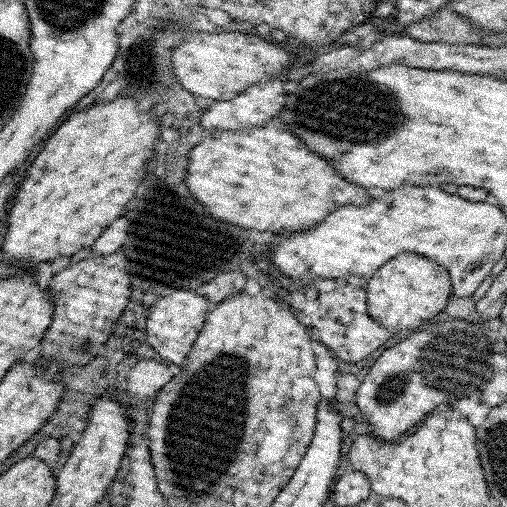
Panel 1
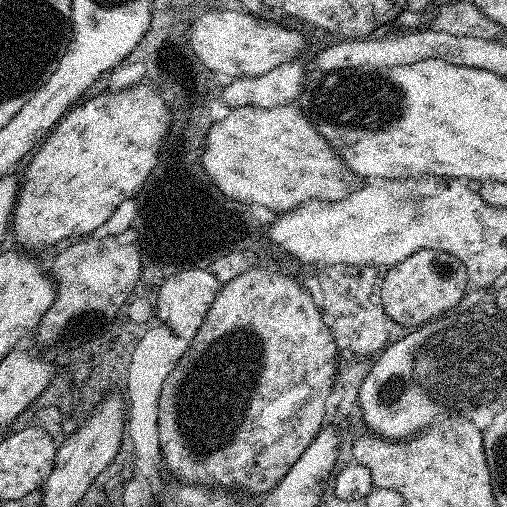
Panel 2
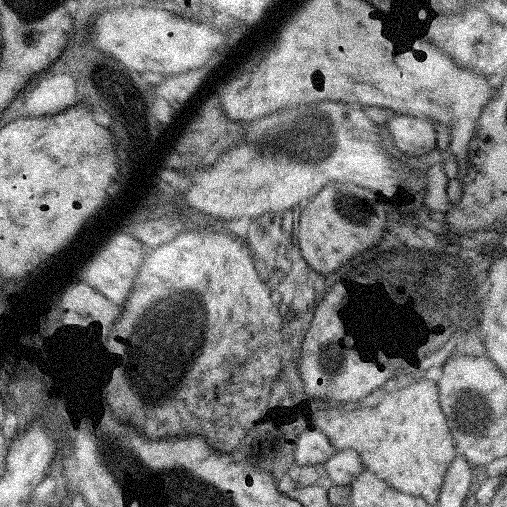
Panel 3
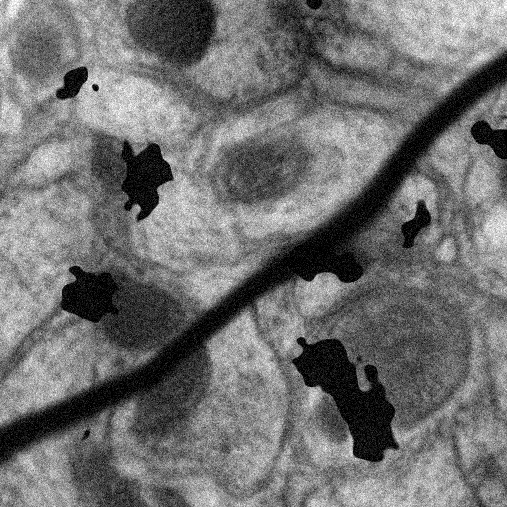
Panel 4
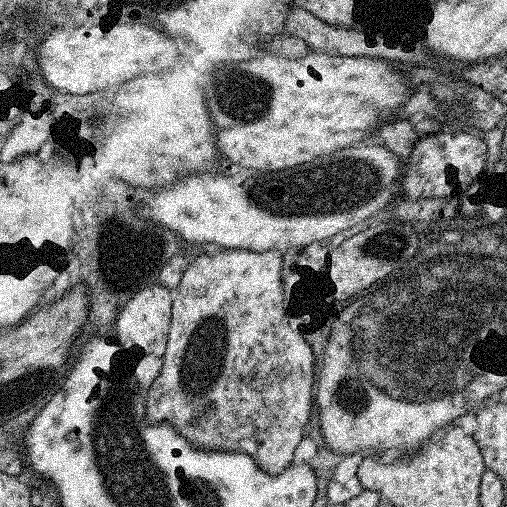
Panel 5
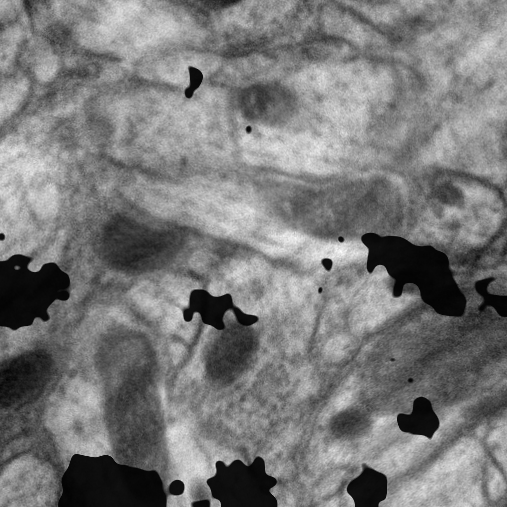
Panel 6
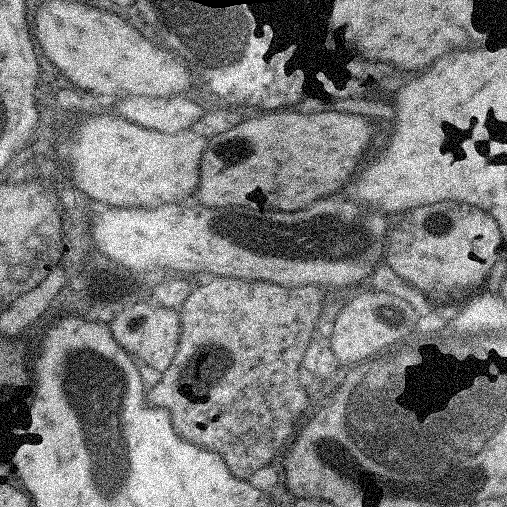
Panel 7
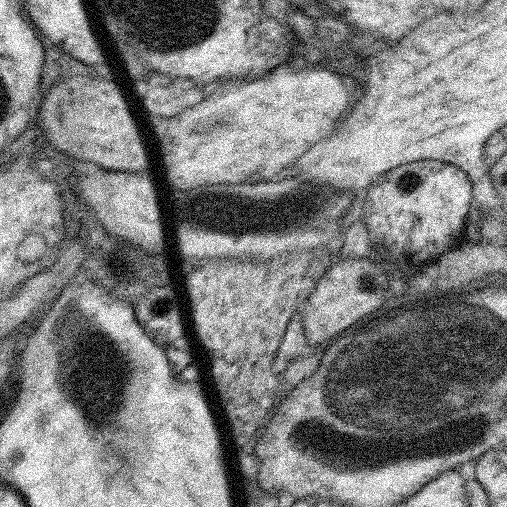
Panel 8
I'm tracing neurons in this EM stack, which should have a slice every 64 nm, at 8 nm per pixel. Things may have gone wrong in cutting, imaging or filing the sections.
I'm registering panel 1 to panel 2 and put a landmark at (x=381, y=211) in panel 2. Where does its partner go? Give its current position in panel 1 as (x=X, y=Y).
(x=356, y=220)

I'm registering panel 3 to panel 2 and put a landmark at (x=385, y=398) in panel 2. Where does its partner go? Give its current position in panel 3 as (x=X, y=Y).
(x=336, y=357)

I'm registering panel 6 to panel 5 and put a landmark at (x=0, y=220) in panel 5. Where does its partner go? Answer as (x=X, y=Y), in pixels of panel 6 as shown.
(x=14, y=177)

